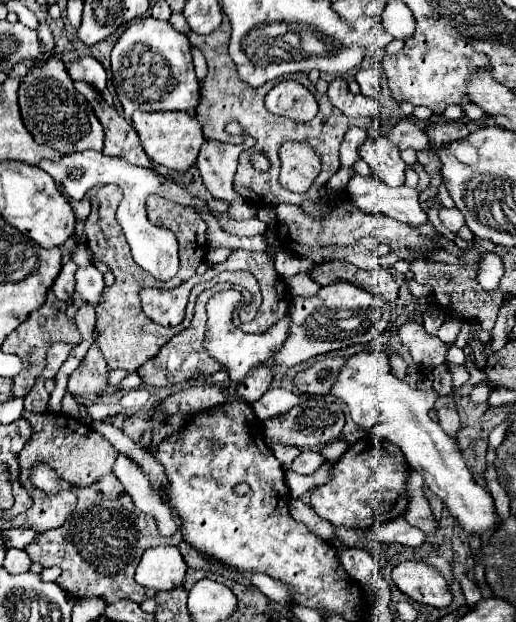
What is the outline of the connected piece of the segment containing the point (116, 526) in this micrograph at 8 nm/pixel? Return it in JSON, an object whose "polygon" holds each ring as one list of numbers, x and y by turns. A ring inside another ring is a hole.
{"polygon":[[107,474,85,488,73,486,71,492,75,492,79,500,73,514,63,526,37,534,35,540,25,546,25,552,33,562,59,566,63,572,57,578,57,584,75,598,97,596,107,604,117,600,141,604,147,598,145,588,133,580,139,558,147,548,159,544,177,546,183,540,183,534,177,532,175,536,161,536,155,518,135,508,131,496,115,474]]}

